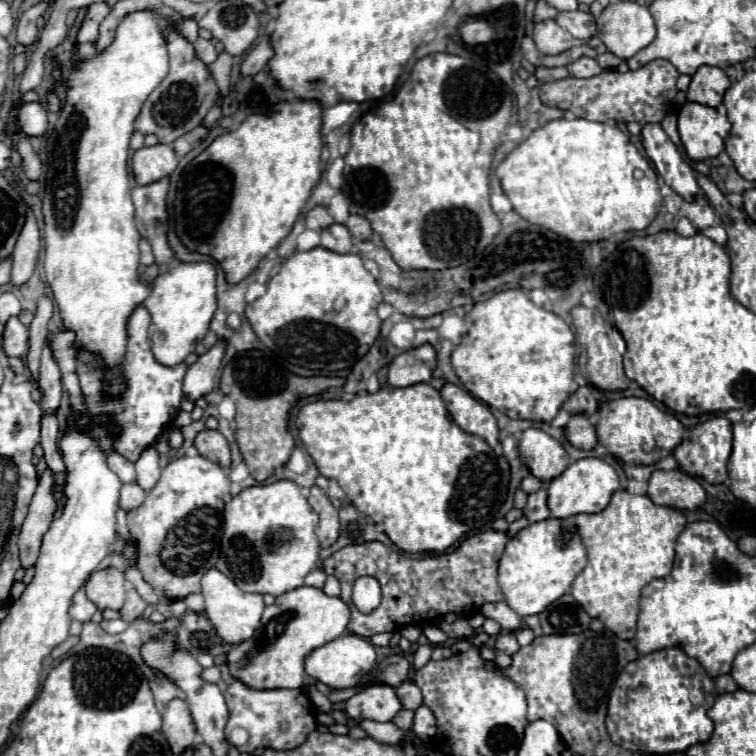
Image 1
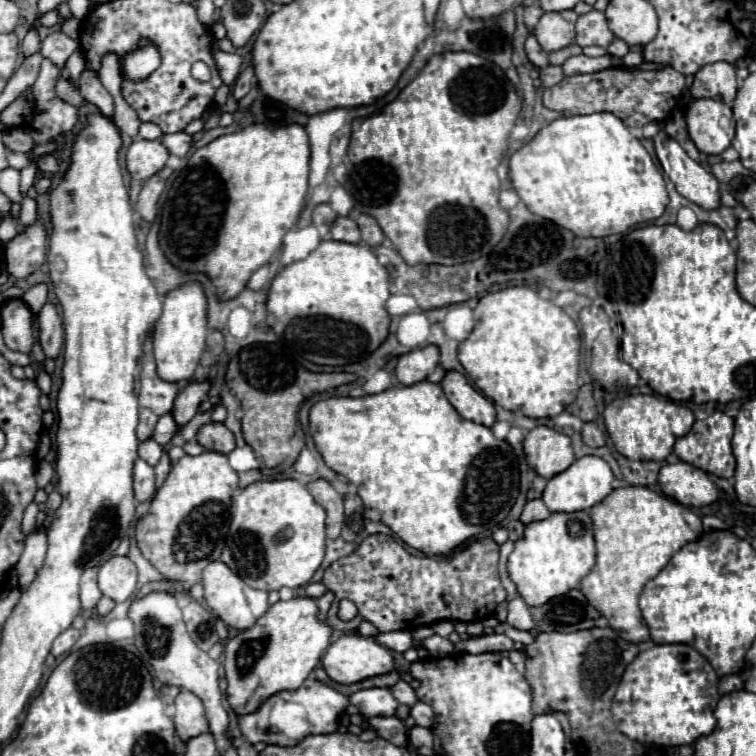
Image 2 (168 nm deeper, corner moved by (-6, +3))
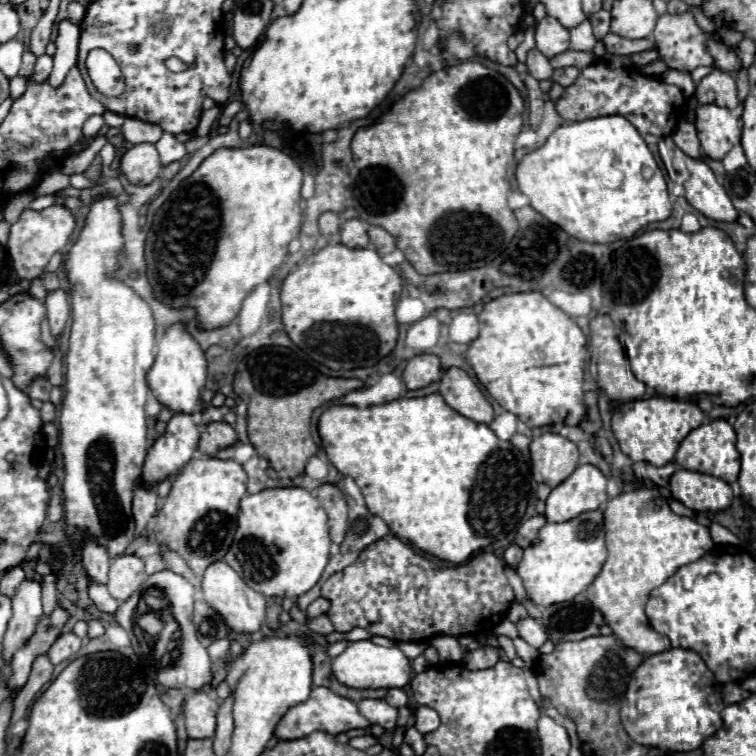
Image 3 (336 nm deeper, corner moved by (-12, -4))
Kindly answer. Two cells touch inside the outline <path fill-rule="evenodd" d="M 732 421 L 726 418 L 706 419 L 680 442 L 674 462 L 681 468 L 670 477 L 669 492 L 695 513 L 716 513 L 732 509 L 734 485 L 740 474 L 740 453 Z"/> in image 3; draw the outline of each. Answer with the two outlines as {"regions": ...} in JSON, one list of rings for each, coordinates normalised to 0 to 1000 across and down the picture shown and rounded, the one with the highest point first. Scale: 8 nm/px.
{"regions":[[[[935,553],[929,562],[915,569],[903,585],[899,585],[892,611],[902,620],[943,628],[971,643],[980,620],[979,599],[974,593],[974,583],[975,577],[968,557],[960,553],[944,556]]],[[[899,619],[886,631],[884,646],[892,660],[919,679],[947,679],[970,671],[971,644],[943,628]]]]}

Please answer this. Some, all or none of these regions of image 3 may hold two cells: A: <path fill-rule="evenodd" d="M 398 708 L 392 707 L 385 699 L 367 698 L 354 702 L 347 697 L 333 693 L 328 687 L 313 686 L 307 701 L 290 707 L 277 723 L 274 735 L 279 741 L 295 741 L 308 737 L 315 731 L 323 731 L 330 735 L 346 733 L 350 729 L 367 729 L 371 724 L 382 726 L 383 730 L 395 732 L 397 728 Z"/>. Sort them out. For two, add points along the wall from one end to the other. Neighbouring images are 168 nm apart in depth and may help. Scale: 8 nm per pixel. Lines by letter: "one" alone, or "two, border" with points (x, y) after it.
A: two, border (357, 702), (357, 709), (370, 724)

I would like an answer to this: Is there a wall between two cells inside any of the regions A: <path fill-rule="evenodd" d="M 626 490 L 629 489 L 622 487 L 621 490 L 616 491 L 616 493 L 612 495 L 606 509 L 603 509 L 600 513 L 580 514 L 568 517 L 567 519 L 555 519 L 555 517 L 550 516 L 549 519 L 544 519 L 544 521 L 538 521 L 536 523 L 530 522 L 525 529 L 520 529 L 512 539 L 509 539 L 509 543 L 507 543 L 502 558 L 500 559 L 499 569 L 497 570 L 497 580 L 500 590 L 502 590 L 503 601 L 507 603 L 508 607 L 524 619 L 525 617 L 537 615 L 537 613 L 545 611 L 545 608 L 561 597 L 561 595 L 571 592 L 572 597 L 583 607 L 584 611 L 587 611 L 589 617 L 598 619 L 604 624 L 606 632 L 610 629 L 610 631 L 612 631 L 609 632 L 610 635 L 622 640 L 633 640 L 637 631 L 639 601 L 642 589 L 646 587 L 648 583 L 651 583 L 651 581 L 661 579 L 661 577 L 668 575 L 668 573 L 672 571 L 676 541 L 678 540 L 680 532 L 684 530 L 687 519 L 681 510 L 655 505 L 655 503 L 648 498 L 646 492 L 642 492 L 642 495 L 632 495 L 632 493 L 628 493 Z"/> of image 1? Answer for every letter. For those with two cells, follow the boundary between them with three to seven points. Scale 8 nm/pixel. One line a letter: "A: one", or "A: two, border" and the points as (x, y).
A: two, border (573, 517), (579, 539), (585, 548), (586, 564), (571, 582), (571, 591)

